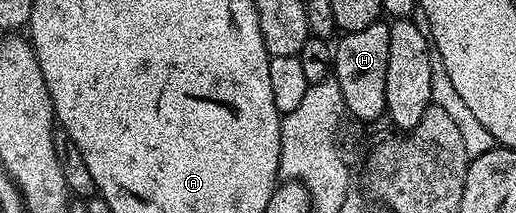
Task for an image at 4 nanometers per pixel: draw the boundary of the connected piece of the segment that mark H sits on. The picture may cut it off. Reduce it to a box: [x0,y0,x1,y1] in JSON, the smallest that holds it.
[332,20,390,123]

